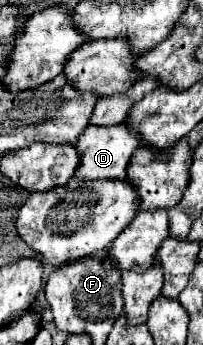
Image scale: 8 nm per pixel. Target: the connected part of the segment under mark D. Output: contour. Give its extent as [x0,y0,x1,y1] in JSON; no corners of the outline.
[75,123,141,179]

